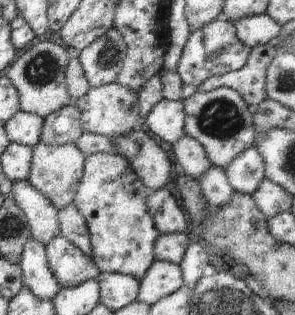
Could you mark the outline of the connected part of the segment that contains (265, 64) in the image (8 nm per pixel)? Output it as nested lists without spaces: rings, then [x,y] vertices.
[[[269,43],[253,47],[243,68],[210,76],[197,87],[197,91],[209,92],[221,87],[229,87],[238,92],[243,100],[255,109],[266,98],[265,74],[276,54],[276,48]]]

